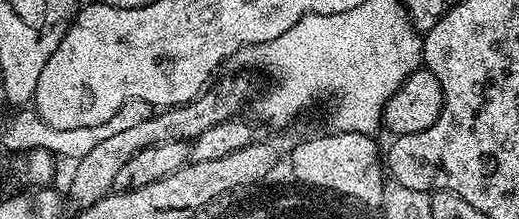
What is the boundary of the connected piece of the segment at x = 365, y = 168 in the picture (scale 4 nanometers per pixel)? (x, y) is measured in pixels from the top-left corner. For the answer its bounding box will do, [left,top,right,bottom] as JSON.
[291,130,382,202]

